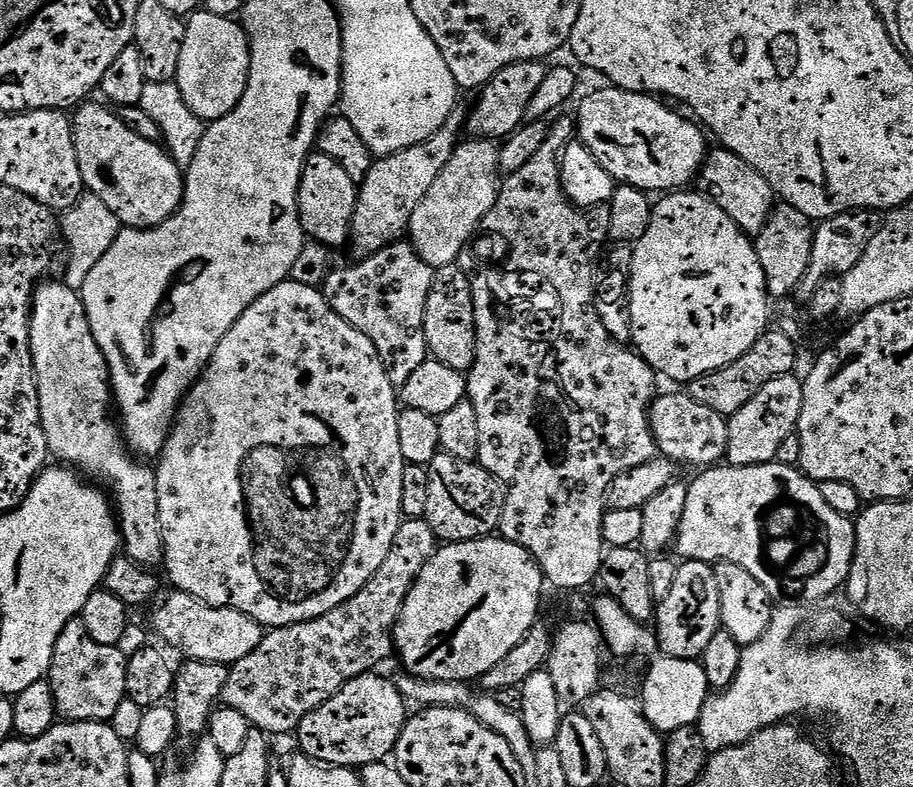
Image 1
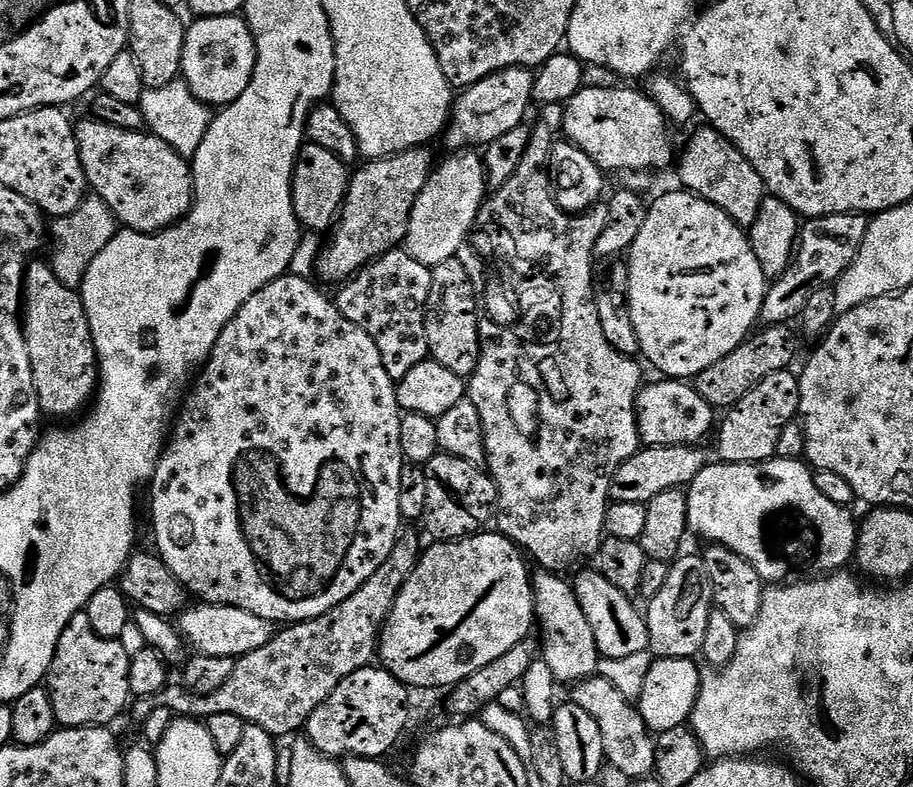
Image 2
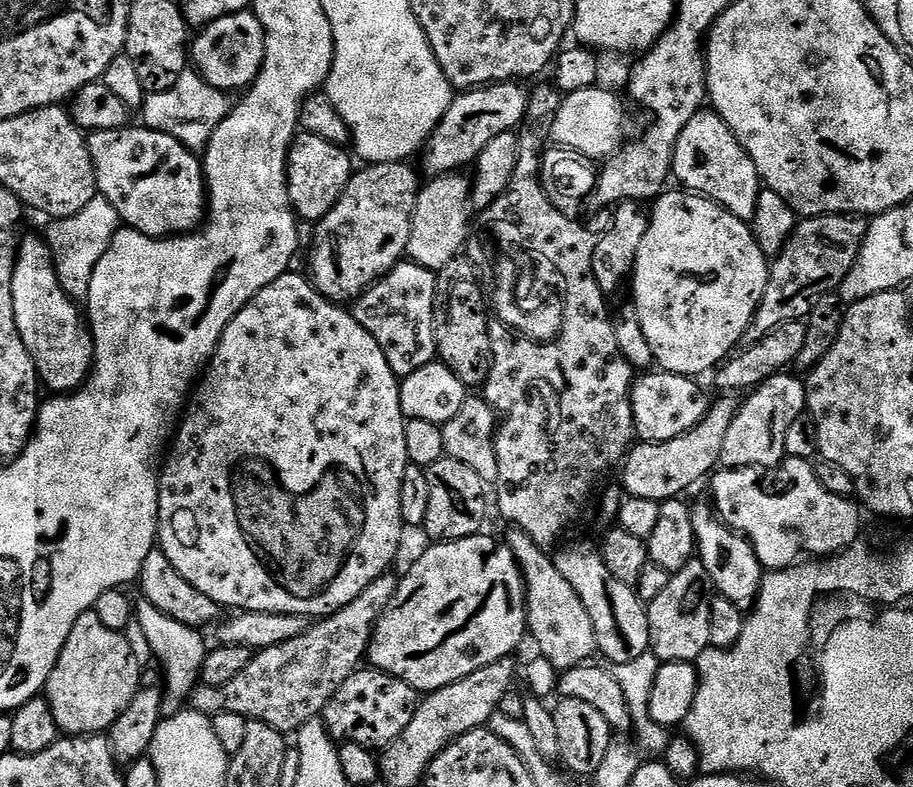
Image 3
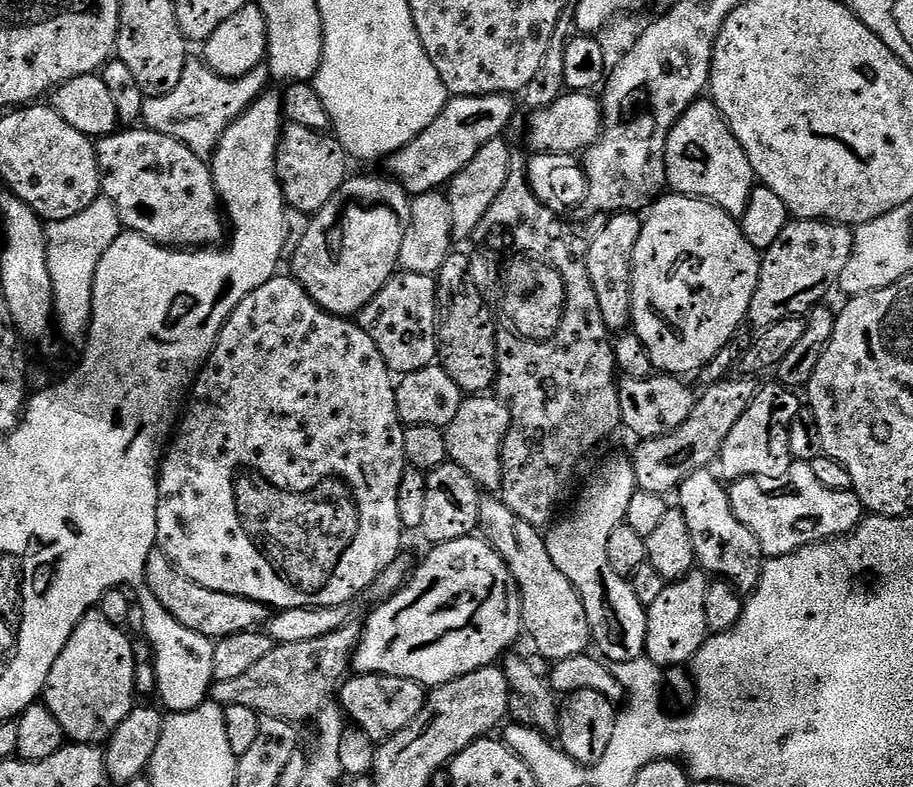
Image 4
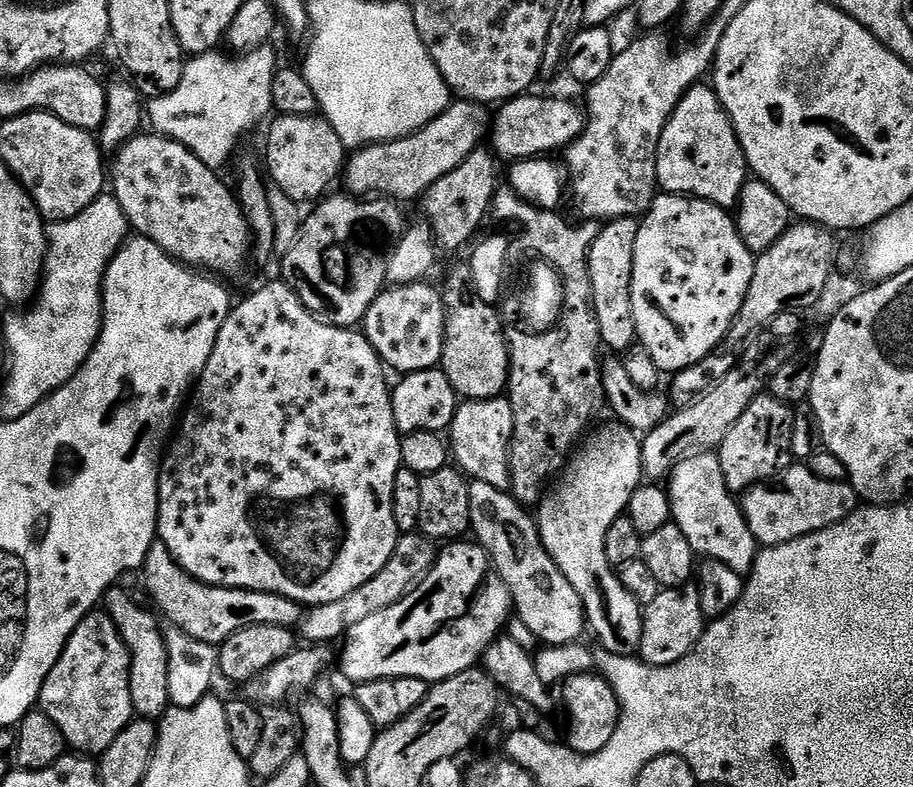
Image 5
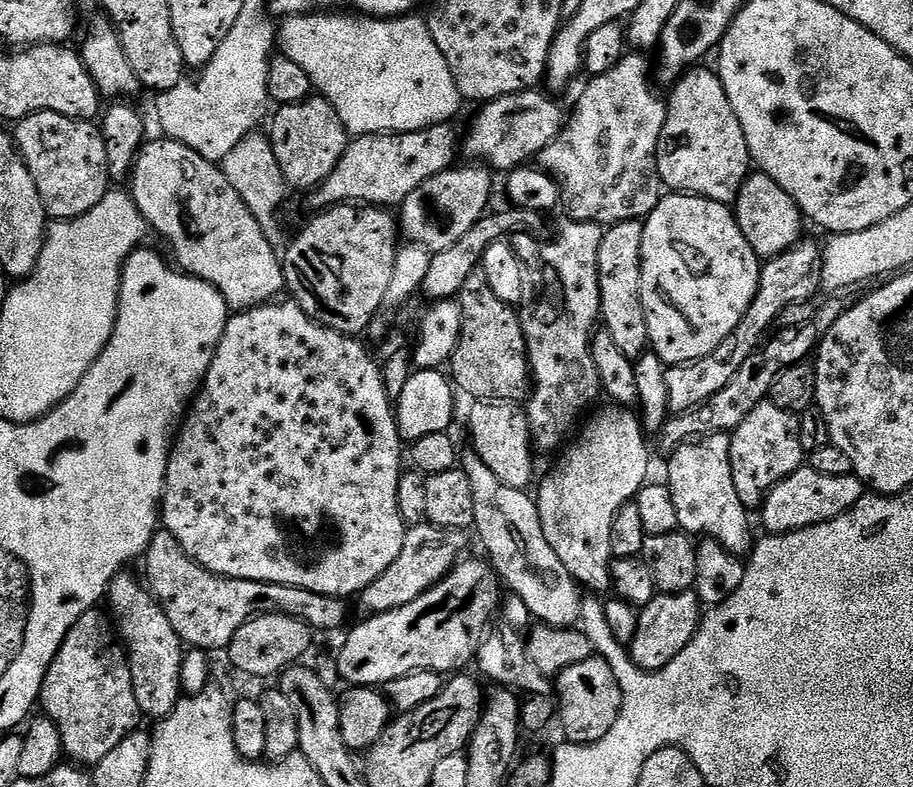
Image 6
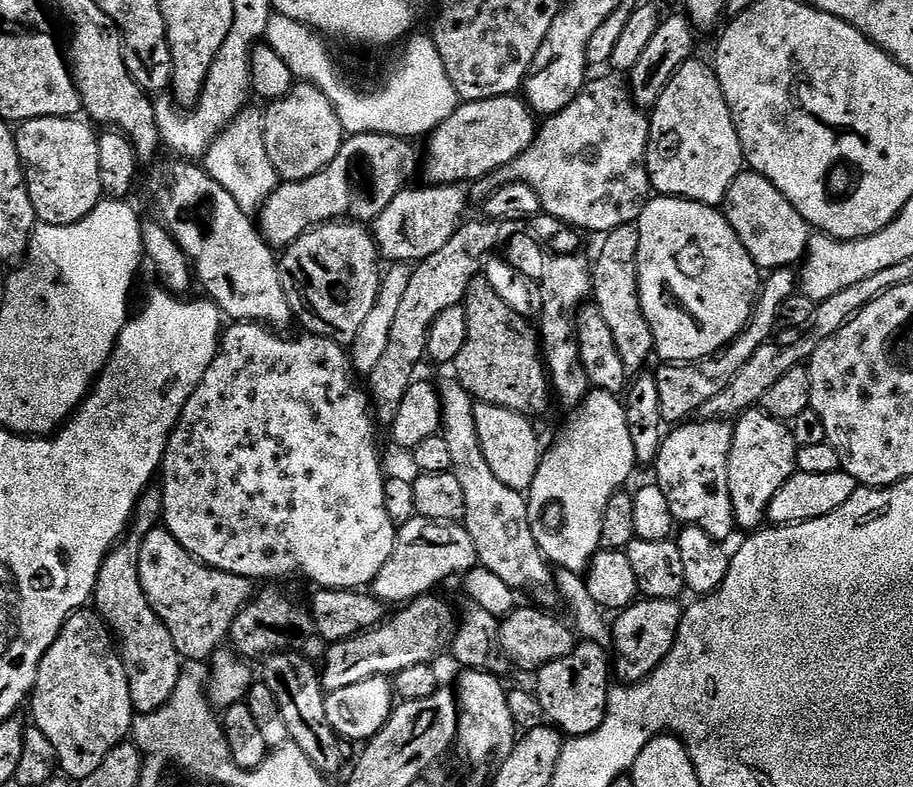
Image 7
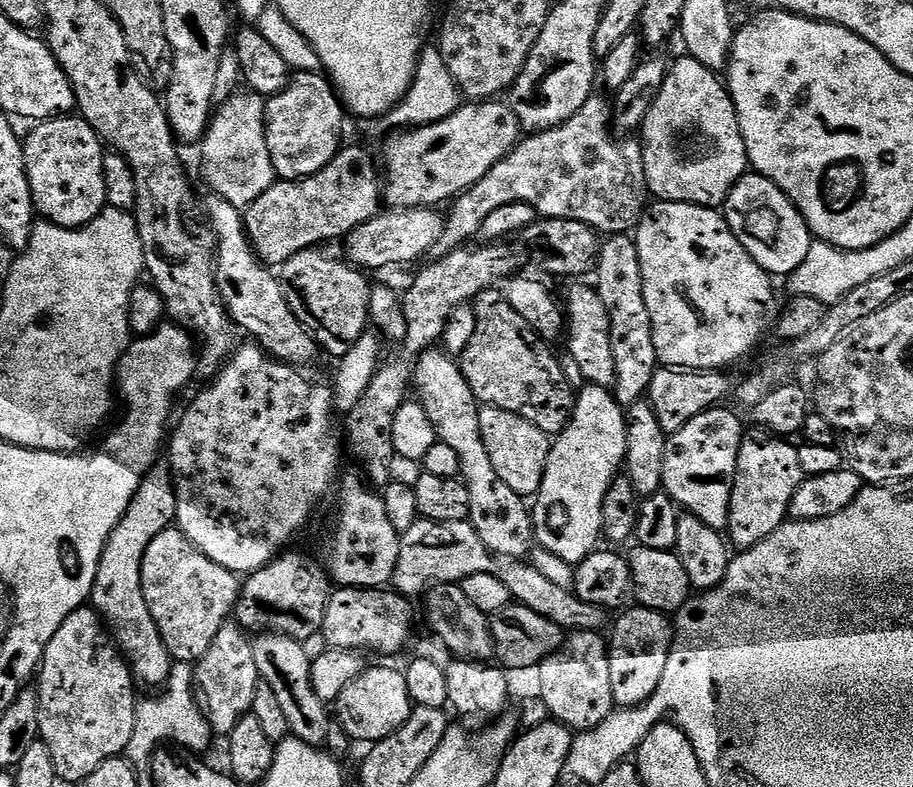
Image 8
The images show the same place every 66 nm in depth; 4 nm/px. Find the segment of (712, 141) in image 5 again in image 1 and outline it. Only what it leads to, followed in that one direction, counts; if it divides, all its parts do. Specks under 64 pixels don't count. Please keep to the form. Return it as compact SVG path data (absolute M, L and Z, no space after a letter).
M722 147L709 151L702 169L702 180L703 176L704 184L708 187L707 195L713 202L743 232L748 233L749 237L756 237L766 226L768 216L774 207L774 193L770 182L766 182L766 178L762 174L758 174L758 170L754 170L754 166L742 162L742 158L738 158L738 154Z

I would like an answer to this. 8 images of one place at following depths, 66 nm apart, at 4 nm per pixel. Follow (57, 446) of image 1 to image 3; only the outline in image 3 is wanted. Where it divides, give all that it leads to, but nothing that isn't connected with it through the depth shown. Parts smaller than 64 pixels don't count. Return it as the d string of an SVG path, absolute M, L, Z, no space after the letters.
M25 235L20 242L20 253L16 259L16 266L14 268L14 278L12 279L12 293L14 294L14 322L18 322L18 334L22 334L22 342L26 342L26 350L30 350L30 358L36 367L36 374L40 377L41 385L45 389L49 388L49 393L52 394L67 394L76 391L84 385L84 381L88 379L94 367L94 341L92 333L85 321L82 319L82 312L76 309L77 301L66 294L64 283L58 278L56 273L56 260L52 256L52 251L48 245L47 239L43 235L28 236Z

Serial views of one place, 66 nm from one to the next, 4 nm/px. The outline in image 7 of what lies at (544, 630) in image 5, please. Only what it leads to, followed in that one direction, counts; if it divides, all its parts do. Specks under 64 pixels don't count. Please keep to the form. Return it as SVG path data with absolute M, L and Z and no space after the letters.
M451 383L442 388L442 434L446 438L446 446L450 446L452 467L460 477L462 490L466 490L466 527L476 543L479 563L512 589L544 588L547 584L549 587L553 583L554 572L540 548L529 501L525 493L514 491L506 486L506 482L498 482L494 470L490 470L490 462L486 462L478 442L474 401L460 383Z

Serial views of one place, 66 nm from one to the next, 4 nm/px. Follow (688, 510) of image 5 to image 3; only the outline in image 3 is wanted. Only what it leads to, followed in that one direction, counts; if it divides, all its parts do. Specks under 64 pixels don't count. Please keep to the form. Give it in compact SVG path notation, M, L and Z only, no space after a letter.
M693 503L691 509L698 559L704 563L704 568L708 571L711 587L719 595L734 602L734 606L741 610L751 609L756 603L756 595L760 593L760 581L766 575L765 569L760 567L760 560L754 554L752 543L728 527L716 515L711 503Z

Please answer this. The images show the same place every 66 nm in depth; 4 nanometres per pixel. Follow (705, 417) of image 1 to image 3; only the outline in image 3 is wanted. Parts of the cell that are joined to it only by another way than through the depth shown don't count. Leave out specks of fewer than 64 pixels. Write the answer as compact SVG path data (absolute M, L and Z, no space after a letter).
M652 370L641 375L632 386L632 426L635 435L646 444L661 444L670 442L670 438L678 438L678 434L686 434L707 414L710 407L709 397L704 397L704 392L699 388L697 381L691 376L679 376L673 372Z

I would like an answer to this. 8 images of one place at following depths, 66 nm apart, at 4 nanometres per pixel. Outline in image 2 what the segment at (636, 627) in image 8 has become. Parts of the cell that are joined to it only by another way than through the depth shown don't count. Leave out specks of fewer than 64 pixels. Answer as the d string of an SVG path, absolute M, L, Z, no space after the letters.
M681 555L669 569L666 586L646 604L648 642L651 651L660 658L687 660L699 657L704 650L715 599L716 595L710 582L710 570L706 570L703 555Z

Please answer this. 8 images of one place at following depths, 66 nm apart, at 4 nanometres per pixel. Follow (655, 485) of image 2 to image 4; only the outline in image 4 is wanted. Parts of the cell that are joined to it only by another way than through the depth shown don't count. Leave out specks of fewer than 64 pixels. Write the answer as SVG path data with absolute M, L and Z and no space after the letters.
M725 378L719 384L709 384L699 393L694 410L678 430L665 436L641 440L635 446L636 453L630 459L634 466L636 487L641 492L667 497L668 492L675 493L682 481L690 474L707 469L708 464L717 459L722 450L722 442L734 430L738 418L746 414L750 402L754 402L758 391L757 381L752 378L732 380Z

